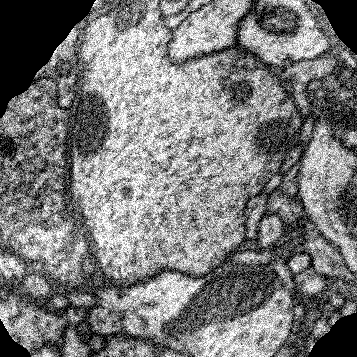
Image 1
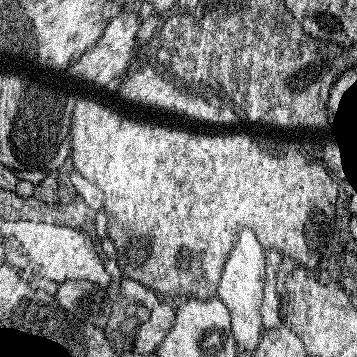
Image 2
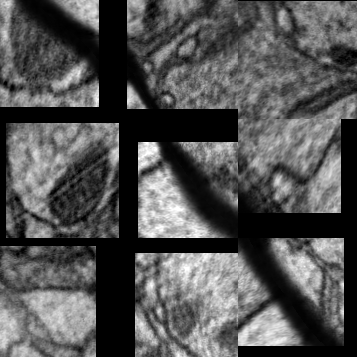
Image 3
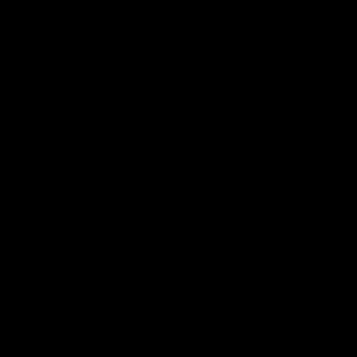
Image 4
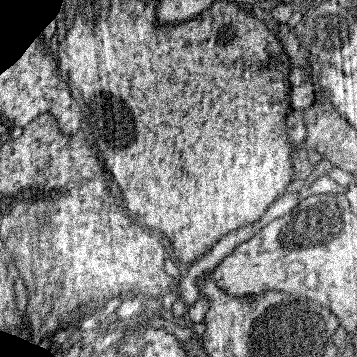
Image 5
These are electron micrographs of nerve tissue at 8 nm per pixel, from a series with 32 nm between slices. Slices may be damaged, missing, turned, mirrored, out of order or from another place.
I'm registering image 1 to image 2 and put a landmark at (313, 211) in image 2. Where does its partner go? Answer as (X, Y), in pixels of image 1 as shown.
(122, 26)

